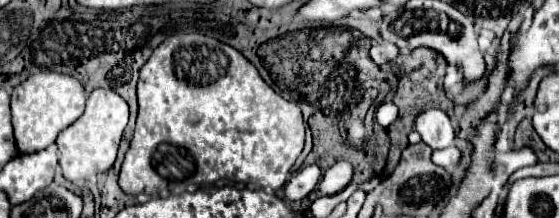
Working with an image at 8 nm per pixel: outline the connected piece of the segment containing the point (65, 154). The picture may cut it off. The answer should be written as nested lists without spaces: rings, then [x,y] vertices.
[[[96,89],[90,93],[84,115],[74,121],[70,129],[64,129],[56,141],[60,149],[60,167],[68,181],[78,181],[90,173],[108,171],[114,165],[122,133],[128,125],[128,115],[128,103],[112,89]]]

